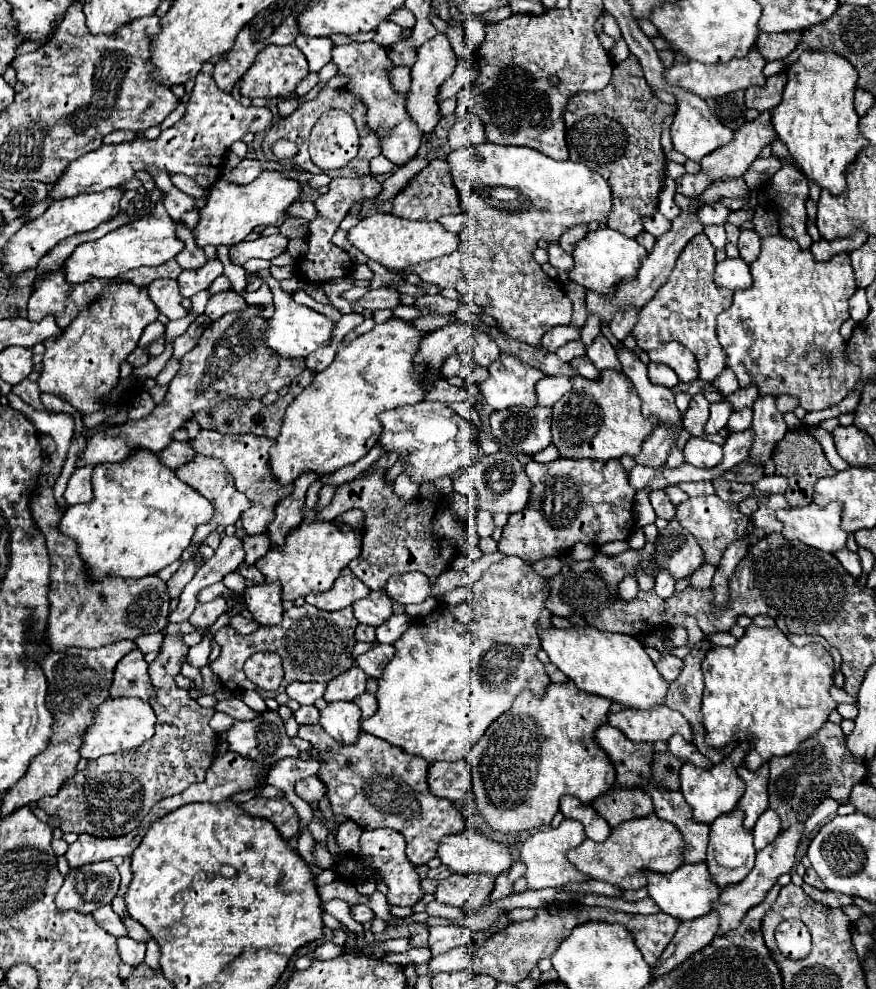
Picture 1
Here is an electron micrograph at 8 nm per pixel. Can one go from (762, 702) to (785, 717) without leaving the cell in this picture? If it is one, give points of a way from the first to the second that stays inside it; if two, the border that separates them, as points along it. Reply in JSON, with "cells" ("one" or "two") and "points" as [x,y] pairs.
{"cells":"one","points":[[776,710]]}

